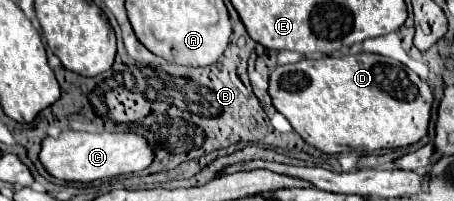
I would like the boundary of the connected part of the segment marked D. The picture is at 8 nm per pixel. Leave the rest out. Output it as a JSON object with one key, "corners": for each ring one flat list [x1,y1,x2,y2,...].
{"corners":[[359,52,359,54,351,54,351,56,325,56,319,60,309,60,303,58,295,64,285,64,285,66,277,66,271,74,269,74,269,96,273,98,273,106,277,112,281,112,289,124,293,126,293,130,311,146,315,146,317,150,325,152,325,154,339,154,339,152,347,152,347,150,367,150,367,152,375,152,375,150,385,150,385,148,403,148,409,144,419,142,425,134,427,134,427,126,429,126,429,118,431,118,431,104,433,104,433,94,427,82,423,82,413,70,409,70,405,64,387,58,387,56,379,56,379,54,369,54,369,52]]}

